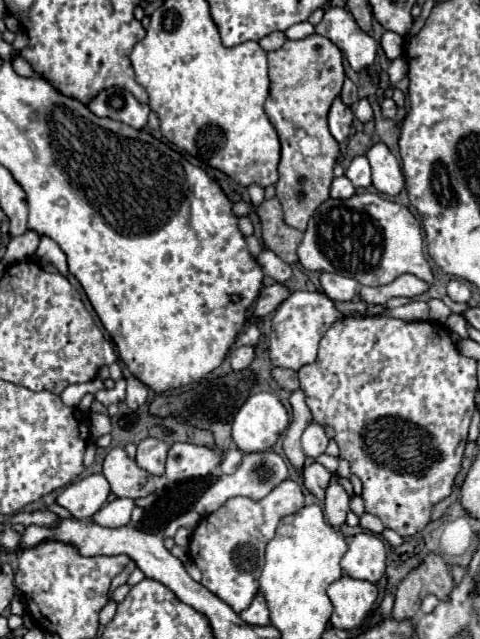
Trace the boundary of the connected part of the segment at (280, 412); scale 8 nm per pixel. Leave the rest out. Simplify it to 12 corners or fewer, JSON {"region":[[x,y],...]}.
{"region":[[273,393],[251,395],[233,421],[243,453],[267,451],[287,429]]}

